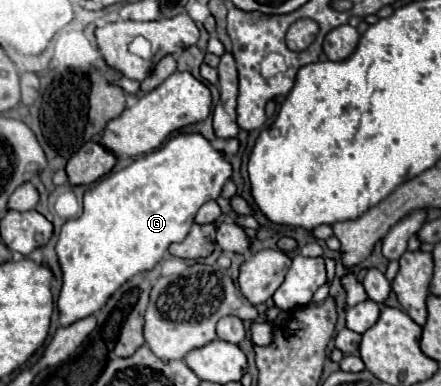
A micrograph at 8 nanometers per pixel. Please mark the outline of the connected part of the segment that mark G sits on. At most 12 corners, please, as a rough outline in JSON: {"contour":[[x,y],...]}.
{"contour":[[176,135],[62,225],[60,325],[186,237],[232,167]]}

